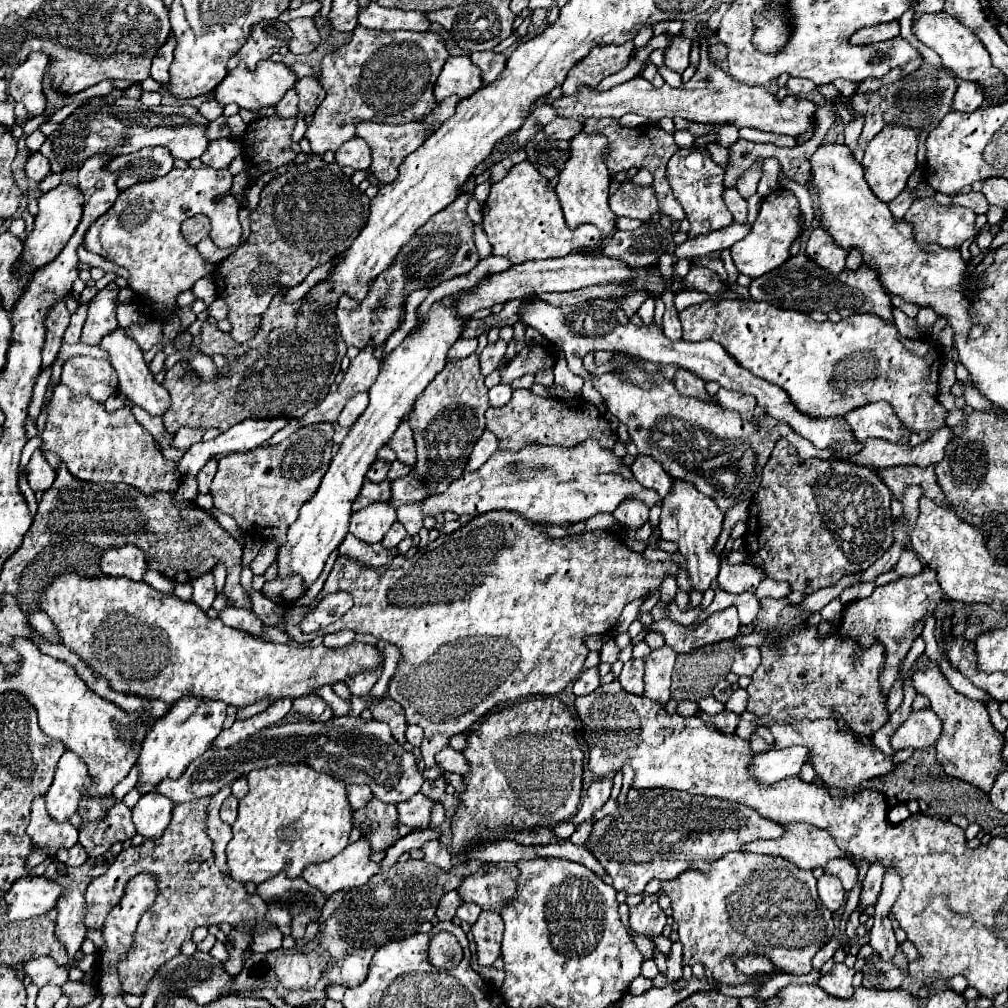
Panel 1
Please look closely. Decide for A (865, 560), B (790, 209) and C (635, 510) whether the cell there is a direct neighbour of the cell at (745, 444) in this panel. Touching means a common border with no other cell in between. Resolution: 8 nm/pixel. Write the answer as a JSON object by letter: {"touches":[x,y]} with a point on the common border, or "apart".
{"A":{"touches":[796,455]},"B":"apart","C":"apart"}

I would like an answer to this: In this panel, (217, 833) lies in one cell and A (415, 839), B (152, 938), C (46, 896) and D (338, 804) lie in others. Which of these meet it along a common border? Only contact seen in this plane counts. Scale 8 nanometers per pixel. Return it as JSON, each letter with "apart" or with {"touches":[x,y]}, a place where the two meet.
{"A":"apart","B":{"touches":[211,839]},"C":"apart","D":{"touches":[226,848]}}

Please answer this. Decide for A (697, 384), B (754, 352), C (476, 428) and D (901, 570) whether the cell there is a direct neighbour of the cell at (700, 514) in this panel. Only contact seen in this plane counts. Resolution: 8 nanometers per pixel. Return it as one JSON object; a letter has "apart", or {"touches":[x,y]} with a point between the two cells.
{"A":"apart","B":"apart","C":"apart","D":"apart"}

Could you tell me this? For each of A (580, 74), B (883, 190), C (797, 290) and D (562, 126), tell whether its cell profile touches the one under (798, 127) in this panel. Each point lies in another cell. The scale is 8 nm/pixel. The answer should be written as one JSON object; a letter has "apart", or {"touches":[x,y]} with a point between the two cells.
{"A":{"touches":[578,89]},"B":"apart","C":"apart","D":{"touches":[570,118]}}

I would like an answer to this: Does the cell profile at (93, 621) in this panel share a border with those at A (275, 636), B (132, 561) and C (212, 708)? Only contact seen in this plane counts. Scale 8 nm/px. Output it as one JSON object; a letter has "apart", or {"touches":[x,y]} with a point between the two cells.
{"A":{"touches":[269,640]},"B":{"touches":[123,577]},"C":{"touches":[200,696]}}

